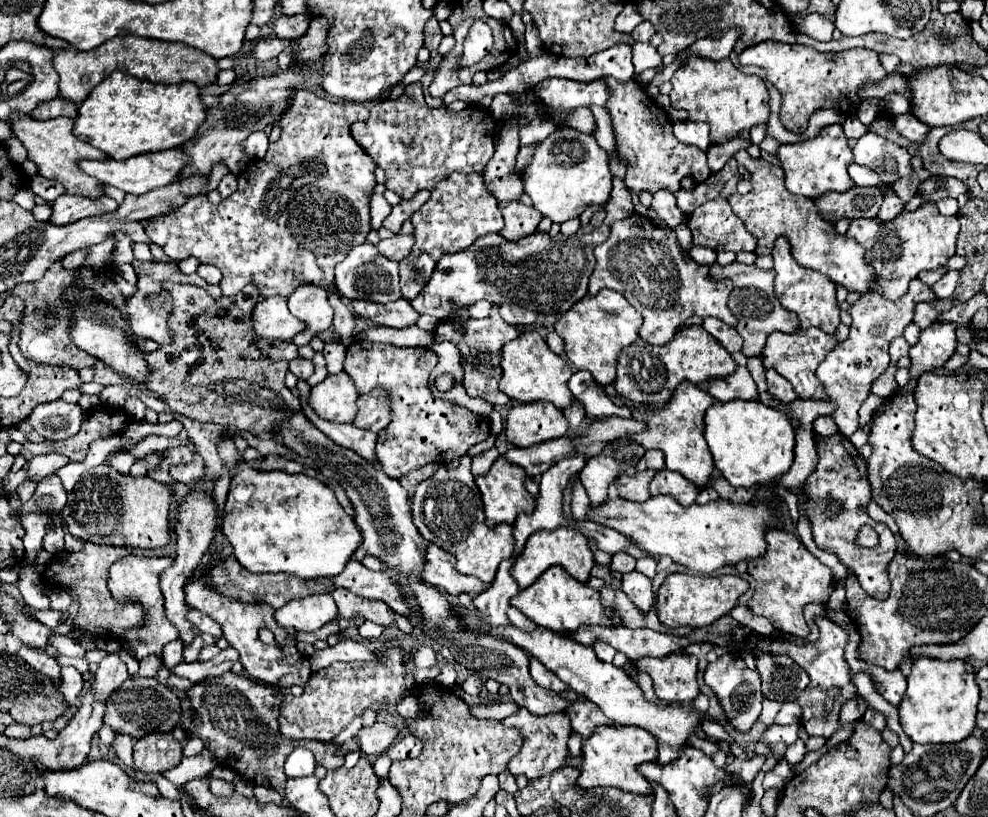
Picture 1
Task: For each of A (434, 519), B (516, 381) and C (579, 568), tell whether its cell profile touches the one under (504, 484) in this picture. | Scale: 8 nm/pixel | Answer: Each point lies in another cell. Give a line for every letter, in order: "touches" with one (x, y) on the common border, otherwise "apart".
A: touches (482, 503)
B: apart
C: apart

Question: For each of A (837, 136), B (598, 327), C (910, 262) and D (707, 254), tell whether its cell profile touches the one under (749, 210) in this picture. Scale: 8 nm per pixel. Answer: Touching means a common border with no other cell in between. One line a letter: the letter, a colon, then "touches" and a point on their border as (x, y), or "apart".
A: touches (789, 190)
B: apart
C: touches (864, 257)
D: apart

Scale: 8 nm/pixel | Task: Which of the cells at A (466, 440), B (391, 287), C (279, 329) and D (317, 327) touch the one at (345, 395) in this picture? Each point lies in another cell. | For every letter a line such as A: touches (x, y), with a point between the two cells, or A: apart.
A: touches (352, 382)
B: apart
C: apart
D: apart

